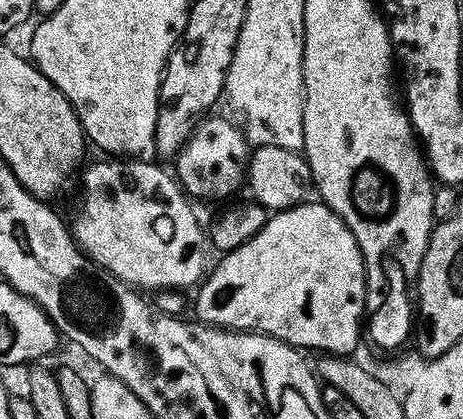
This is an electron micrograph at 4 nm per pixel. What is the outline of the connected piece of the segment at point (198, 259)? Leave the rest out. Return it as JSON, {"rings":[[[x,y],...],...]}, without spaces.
{"rings":[[[103,160],[107,161],[99,161],[91,166],[88,164],[82,170],[83,202],[75,213],[75,222],[72,220],[69,225],[76,245],[99,268],[112,273],[119,281],[124,281],[136,290],[187,291],[190,285],[198,286],[209,269],[209,264],[207,265],[202,251],[199,250],[199,244],[205,241],[205,229],[199,226],[199,217],[191,210],[192,202],[183,186],[170,172],[167,174],[163,170],[166,168],[162,164],[154,160]]]}

